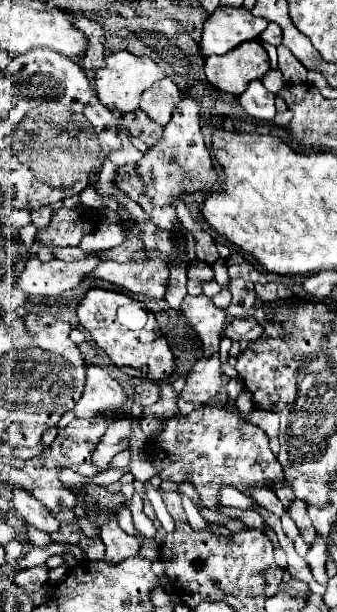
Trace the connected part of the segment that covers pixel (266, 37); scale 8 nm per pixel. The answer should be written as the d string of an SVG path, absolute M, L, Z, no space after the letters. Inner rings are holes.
M269 23L269 27L259 35L259 39L265 41L265 43L271 43L275 47L279 47L281 45L281 29L279 29L279 25Z

